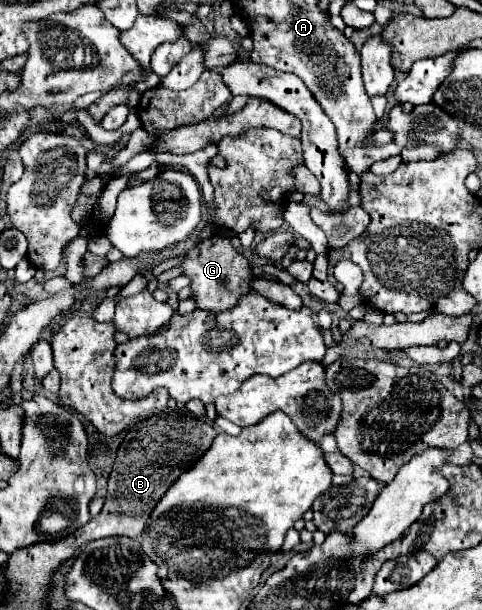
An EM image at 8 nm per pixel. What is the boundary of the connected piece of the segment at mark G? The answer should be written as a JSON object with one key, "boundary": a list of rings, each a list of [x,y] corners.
{"boundary":[[[211,236],[209,240],[191,248],[185,254],[185,262],[181,264],[181,268],[185,270],[187,276],[191,276],[191,290],[193,290],[193,298],[197,300],[197,306],[203,310],[215,310],[215,312],[233,308],[239,296],[251,290],[249,282],[255,276],[249,268],[247,258],[241,252],[237,252],[231,246],[231,240],[225,236]]]}

